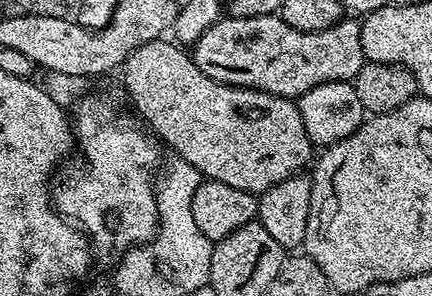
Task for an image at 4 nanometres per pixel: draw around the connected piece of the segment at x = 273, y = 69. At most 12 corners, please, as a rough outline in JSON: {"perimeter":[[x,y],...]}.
{"perimeter":[[227,16],[194,45],[216,82],[299,99],[352,82],[360,22]]}

